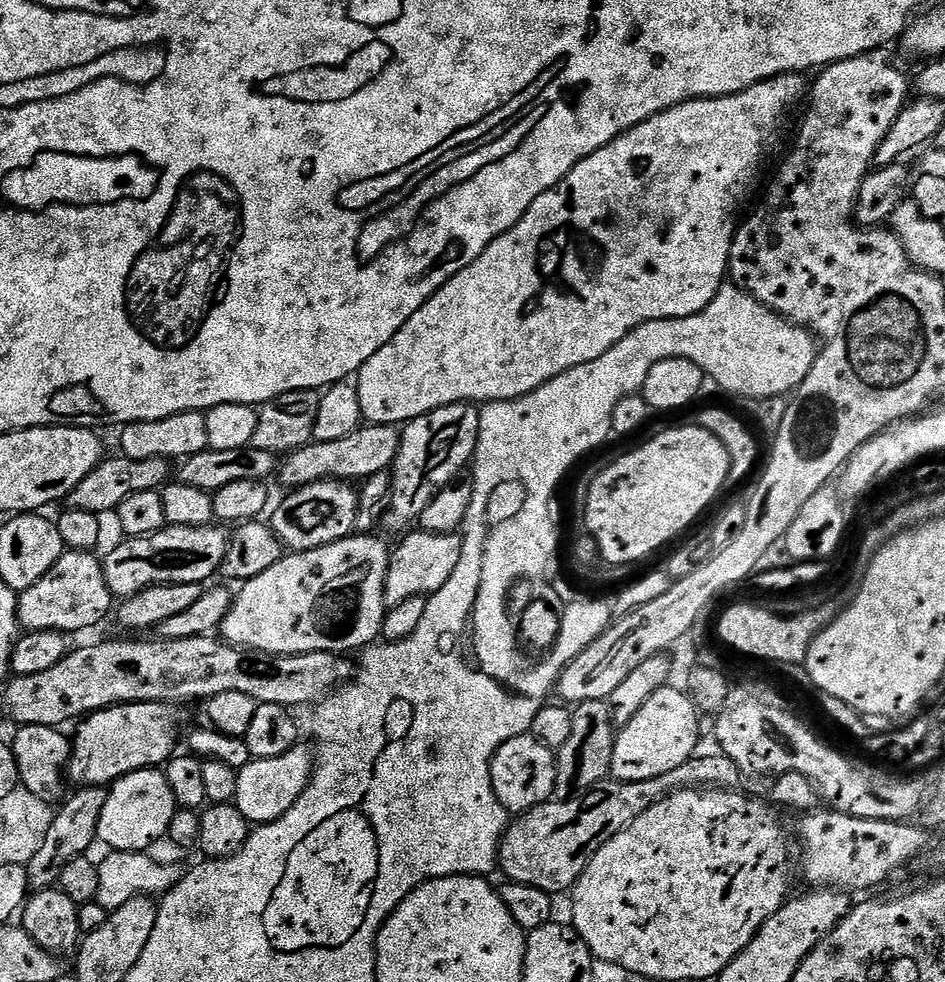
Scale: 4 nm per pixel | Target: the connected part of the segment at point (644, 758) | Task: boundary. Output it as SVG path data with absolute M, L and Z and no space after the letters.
M666 686L658 690L658 694L650 694L650 698L626 726L615 733L612 745L612 771L611 779L622 782L642 782L646 778L658 778L658 774L667 774L682 762L692 759L697 755L696 743L700 740L700 721L702 716L697 711L695 702L688 695L687 691Z

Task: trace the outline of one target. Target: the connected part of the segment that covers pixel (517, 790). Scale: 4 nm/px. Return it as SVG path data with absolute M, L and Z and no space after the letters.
M530 734L510 738L492 759L492 789L509 814L523 814L539 804L547 804L556 791L556 757L551 748L542 746Z

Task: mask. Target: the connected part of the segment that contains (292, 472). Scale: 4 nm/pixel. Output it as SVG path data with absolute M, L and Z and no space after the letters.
M365 423L354 434L346 434L346 438L338 438L338 442L313 442L296 452L290 452L278 464L278 480L285 484L285 489L305 488L319 480L343 480L345 482L363 482L369 476L379 472L387 472L396 461L400 445L401 429L391 424Z

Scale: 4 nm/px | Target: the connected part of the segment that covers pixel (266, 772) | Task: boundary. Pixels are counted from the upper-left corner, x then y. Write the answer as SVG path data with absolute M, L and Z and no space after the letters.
M297 746L286 754L278 754L278 758L251 759L245 768L237 771L238 790L234 805L248 820L249 825L259 826L274 822L282 818L282 814L286 814L286 810L294 806L302 790L306 790L313 767L314 752L311 747Z

